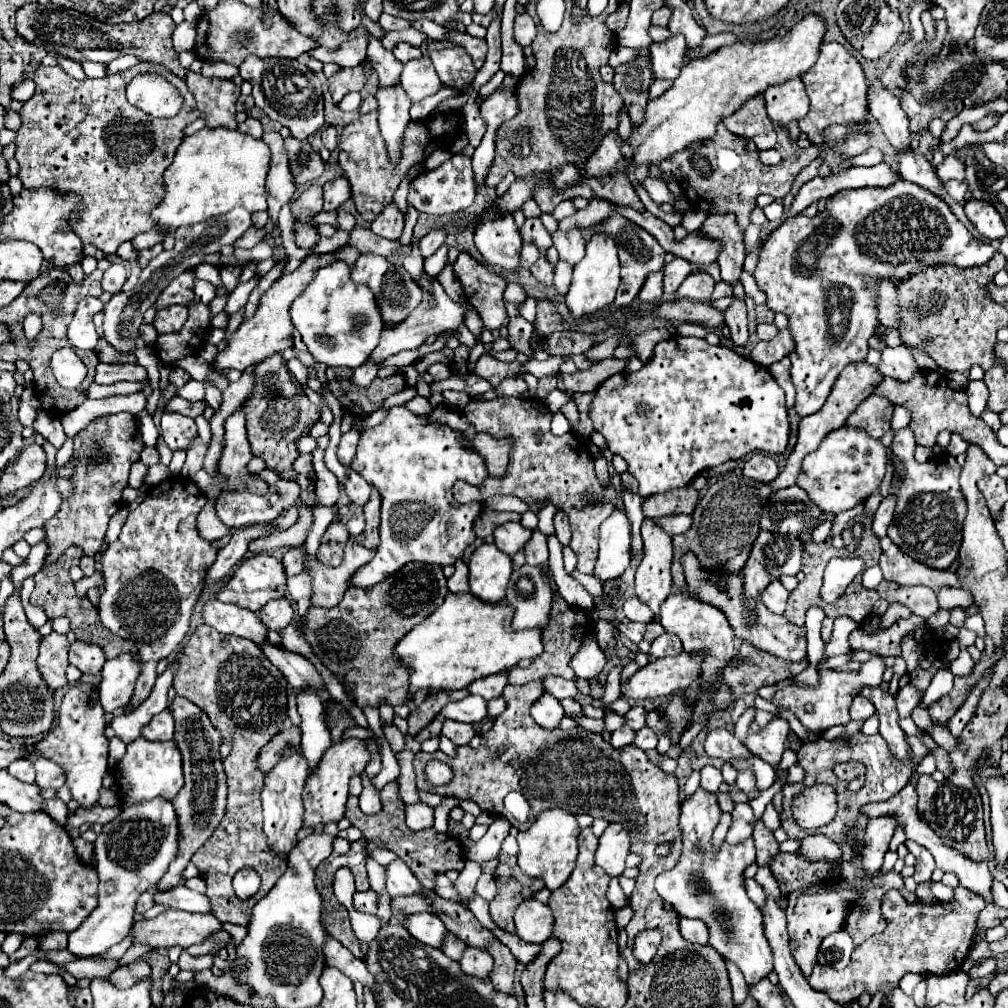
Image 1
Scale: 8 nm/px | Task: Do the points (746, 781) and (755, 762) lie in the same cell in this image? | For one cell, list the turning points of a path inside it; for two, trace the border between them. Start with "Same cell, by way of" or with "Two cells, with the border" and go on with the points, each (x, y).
Two cells, with the border (739, 771), (752, 770), (755, 773), (756, 788), (755, 791), (753, 793), (750, 793), (749, 795)

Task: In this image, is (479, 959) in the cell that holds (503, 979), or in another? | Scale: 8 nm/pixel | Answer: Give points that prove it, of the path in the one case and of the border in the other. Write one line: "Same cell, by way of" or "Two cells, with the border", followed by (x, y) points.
Two cells, with the border (486, 950), (489, 951), (489, 954), (491, 954), (494, 960), (490, 979)

